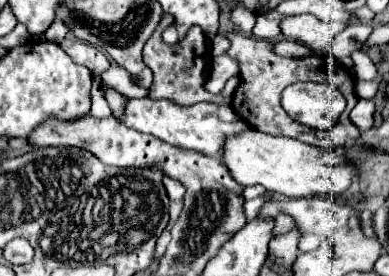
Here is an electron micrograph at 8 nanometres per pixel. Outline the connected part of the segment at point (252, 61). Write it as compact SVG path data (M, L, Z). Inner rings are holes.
M228 33L226 35L232 45L228 49L228 55L232 59L236 59L240 63L240 85L234 91L232 97L232 107L236 109L236 113L252 127L258 131L264 131L268 135L284 135L284 137L292 137L298 139L302 143L310 143L316 147L326 147L326 149L338 149L338 147L350 147L356 143L360 129L350 121L350 111L354 109L354 105L358 103L356 91L354 91L354 77L346 71L346 67L328 57L328 55L308 55L308 57L280 57L274 53L272 43L270 41L258 41L258 39L250 39L244 33ZM296 81L330 81L334 83L344 97L348 99L346 111L342 113L340 123L332 129L332 131L314 131L308 129L300 123L292 123L292 119L286 115L286 111L280 105L280 93L284 91L284 87L296 83Z

